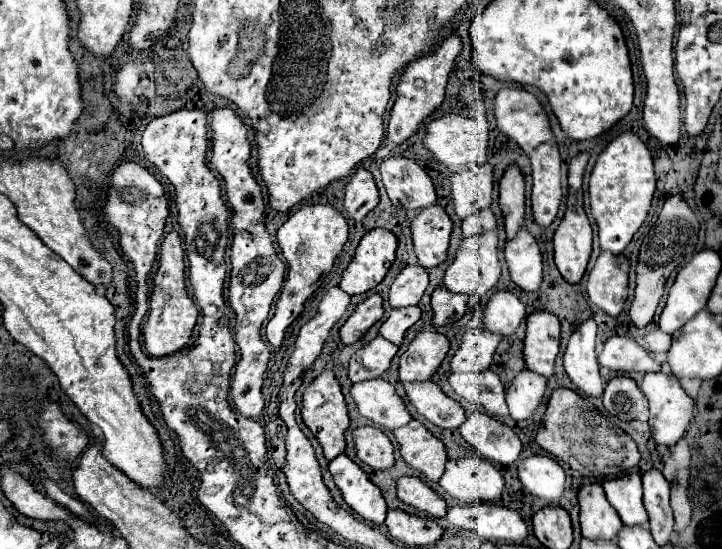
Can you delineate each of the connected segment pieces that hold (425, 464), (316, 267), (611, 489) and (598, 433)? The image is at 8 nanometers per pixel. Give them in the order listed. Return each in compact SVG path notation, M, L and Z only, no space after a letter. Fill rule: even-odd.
M410 420L406 426L394 430L394 438L400 444L402 458L428 480L438 482L444 474L448 456L444 444L432 436L420 420Z
M316 204L316 206L304 206L296 214L292 214L278 230L276 234L278 246L282 250L282 256L288 262L288 274L280 292L280 298L276 302L276 312L270 318L266 326L266 338L268 342L278 350L284 340L284 330L296 320L296 316L302 312L304 302L312 296L316 280L328 272L340 254L342 246L348 240L348 222L346 218L334 210L330 204Z
M638 472L626 474L622 478L606 480L604 492L608 502L616 508L624 524L648 524L648 514L642 504L642 480Z
M556 388L552 392L546 404L542 426L536 434L536 442L550 456L570 464L570 468L582 472L582 476L596 480L620 474L624 470L632 470L640 462L636 442L596 406L592 406L584 396L576 394L570 388Z

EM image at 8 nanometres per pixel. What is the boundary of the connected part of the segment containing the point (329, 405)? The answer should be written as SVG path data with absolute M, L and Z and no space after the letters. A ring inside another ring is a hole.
M324 370L304 390L304 396L302 396L302 420L310 428L310 432L318 438L326 460L334 460L338 454L344 452L344 448L346 448L344 432L346 432L348 424L350 424L350 418L348 418L344 396L342 396L342 388L336 382L332 370Z

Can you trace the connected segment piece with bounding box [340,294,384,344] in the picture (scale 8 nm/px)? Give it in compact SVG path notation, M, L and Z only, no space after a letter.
M370 294L364 302L360 302L350 318L340 326L340 340L342 344L354 344L358 342L366 330L376 324L382 318L382 296L380 294Z

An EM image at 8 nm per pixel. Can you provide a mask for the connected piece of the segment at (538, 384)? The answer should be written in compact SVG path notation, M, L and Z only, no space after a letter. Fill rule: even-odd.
M524 368L506 390L506 404L514 420L526 420L538 408L546 390L546 378Z

